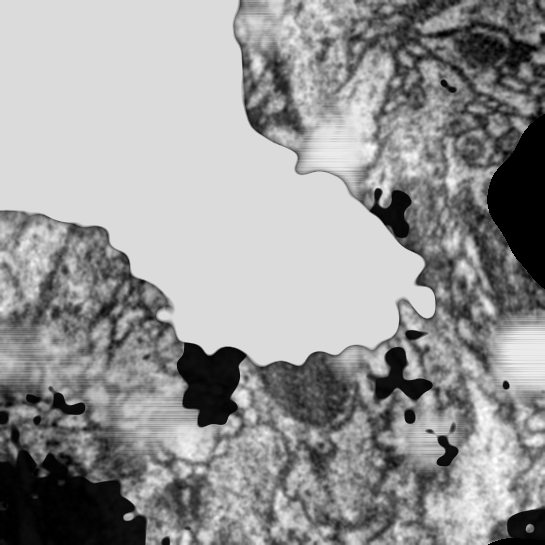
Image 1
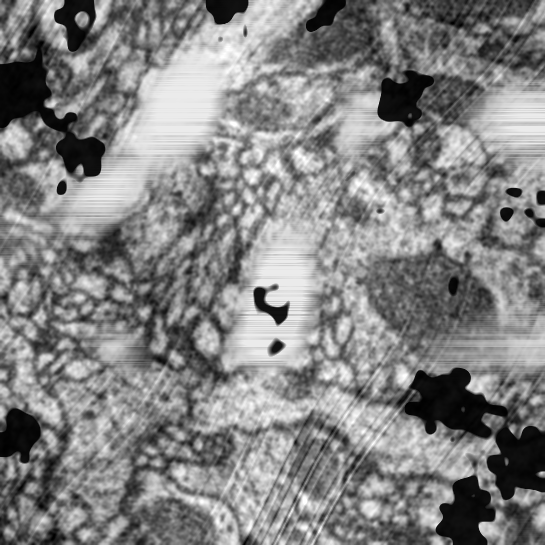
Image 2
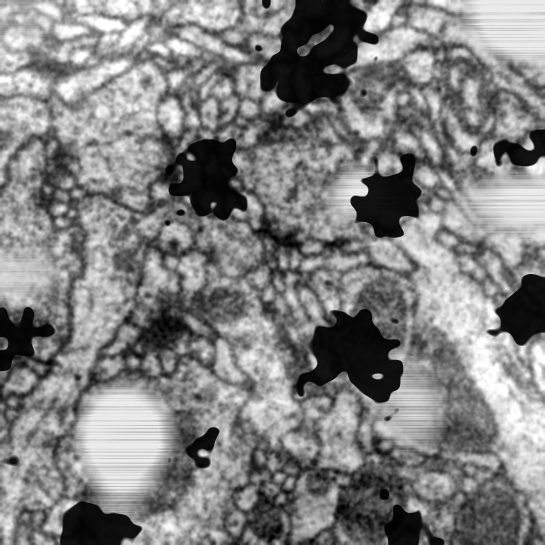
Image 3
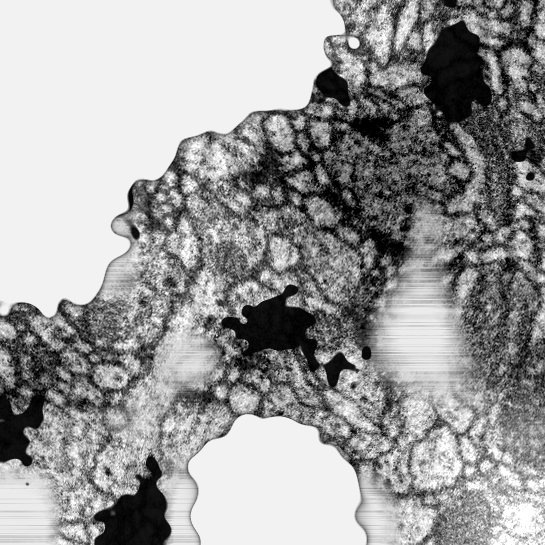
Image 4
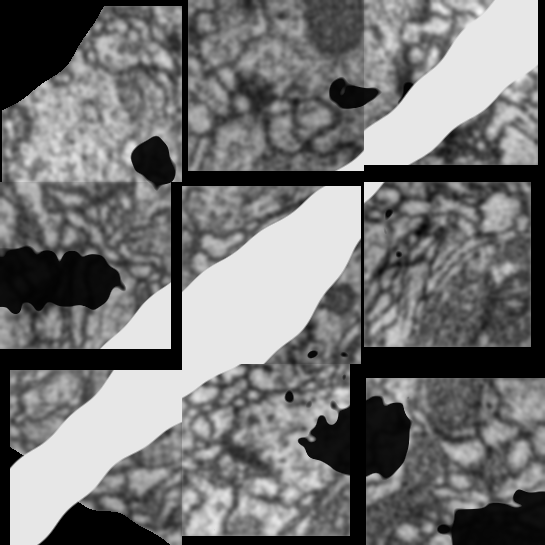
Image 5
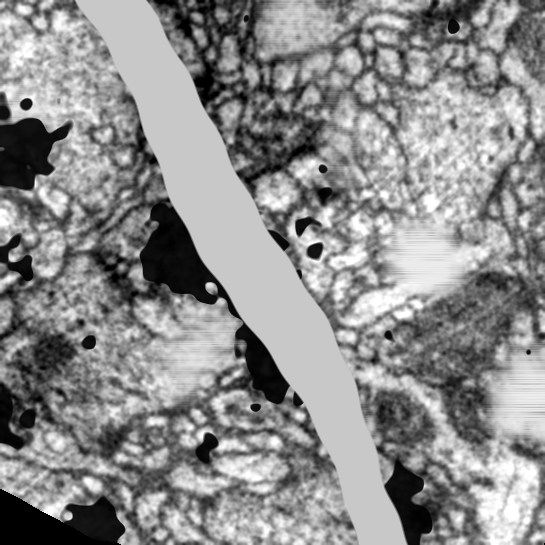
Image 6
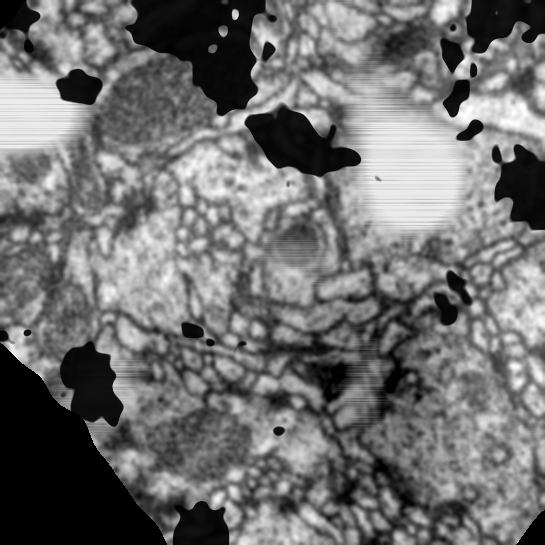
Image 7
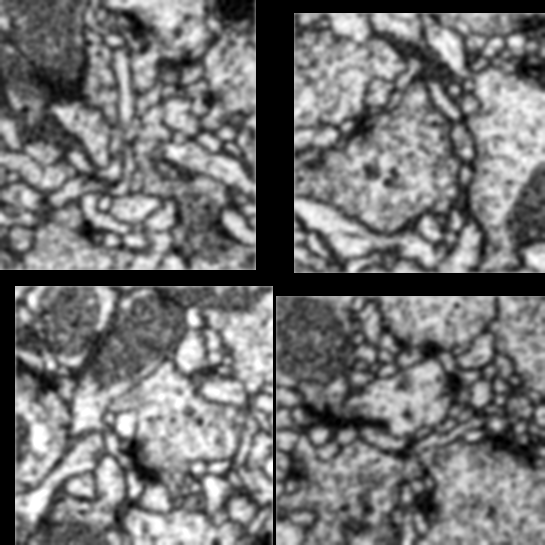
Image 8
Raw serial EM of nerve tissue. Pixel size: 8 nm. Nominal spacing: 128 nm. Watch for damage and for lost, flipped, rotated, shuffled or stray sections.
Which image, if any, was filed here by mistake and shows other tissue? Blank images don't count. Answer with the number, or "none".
none

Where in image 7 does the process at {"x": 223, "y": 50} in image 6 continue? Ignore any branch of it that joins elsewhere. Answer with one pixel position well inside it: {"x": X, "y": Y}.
{"x": 345, "y": 416}

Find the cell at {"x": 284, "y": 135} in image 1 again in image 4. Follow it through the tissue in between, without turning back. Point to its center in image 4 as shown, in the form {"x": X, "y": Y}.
{"x": 282, "y": 253}

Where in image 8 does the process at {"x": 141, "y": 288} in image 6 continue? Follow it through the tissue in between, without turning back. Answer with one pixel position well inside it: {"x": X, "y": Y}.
{"x": 378, "y": 94}

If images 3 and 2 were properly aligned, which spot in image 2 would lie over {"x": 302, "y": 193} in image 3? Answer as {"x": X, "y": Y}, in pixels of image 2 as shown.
{"x": 157, "y": 199}

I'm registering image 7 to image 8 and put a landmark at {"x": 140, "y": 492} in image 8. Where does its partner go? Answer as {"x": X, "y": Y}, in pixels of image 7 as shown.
{"x": 149, "y": 196}

